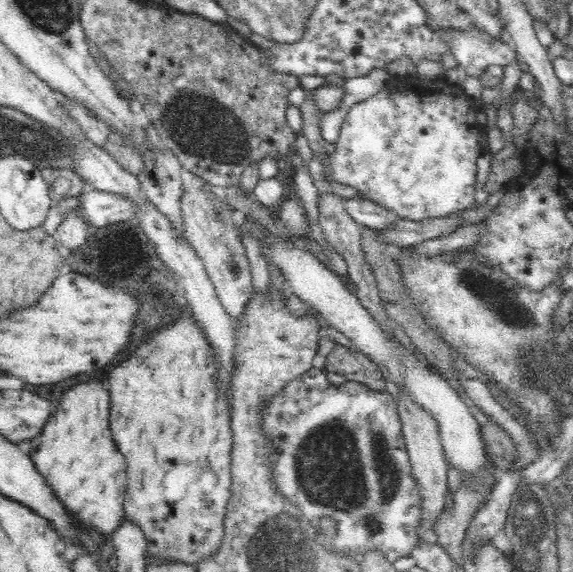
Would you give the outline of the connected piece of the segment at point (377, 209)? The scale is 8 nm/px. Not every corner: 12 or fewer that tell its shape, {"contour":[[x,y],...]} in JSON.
{"contour":[[365,197],[347,198],[345,212],[361,227],[379,232],[401,219]]}

